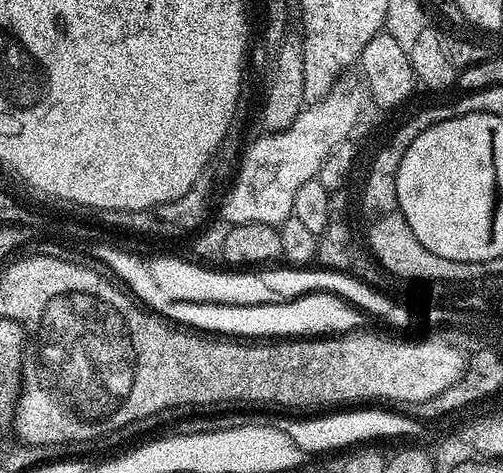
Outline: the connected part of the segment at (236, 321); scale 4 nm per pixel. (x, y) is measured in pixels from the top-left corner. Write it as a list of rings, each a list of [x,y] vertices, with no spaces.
[[[309,292],[302,298],[290,302],[257,306],[235,306],[213,302],[161,302],[158,310],[165,319],[191,328],[196,332],[207,332],[212,336],[235,336],[240,340],[284,340],[289,336],[328,336],[333,332],[352,332],[366,320],[365,315],[351,301],[340,299],[336,292]]]

